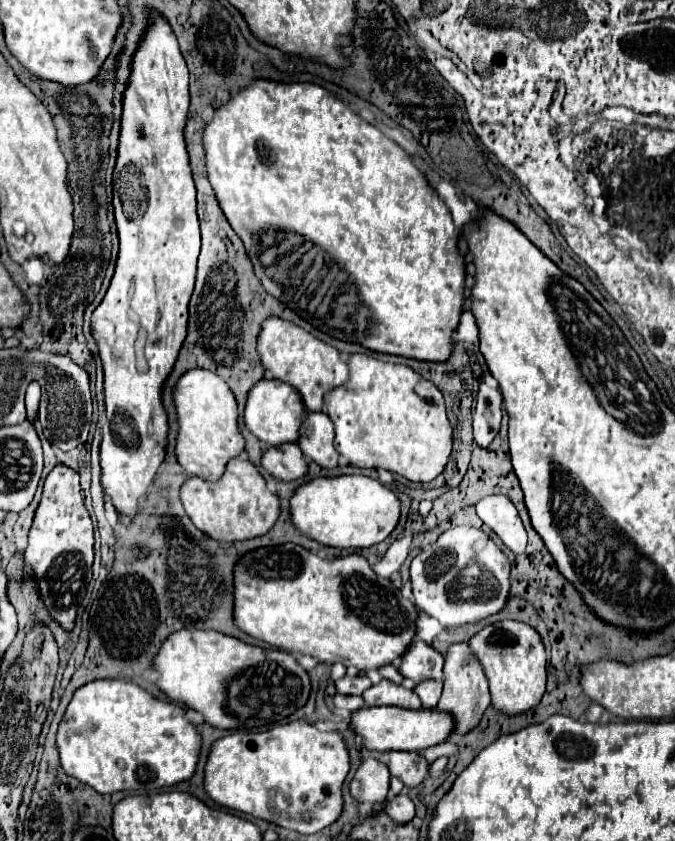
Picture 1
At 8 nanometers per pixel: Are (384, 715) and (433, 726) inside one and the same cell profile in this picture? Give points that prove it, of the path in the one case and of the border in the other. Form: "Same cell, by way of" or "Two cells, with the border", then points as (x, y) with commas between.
Same cell, by way of (409, 718)

